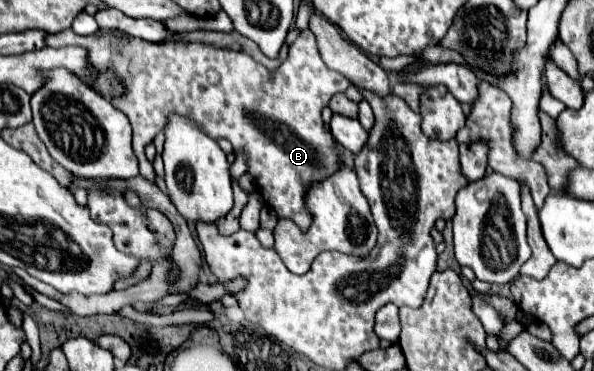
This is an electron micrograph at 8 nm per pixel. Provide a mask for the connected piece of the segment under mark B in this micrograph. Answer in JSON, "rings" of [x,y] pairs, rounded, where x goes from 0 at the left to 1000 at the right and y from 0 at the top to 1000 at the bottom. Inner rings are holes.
{"rings":[[[109,78],[109,84],[99,84],[99,89],[82,94],[82,100],[79,100],[79,121],[82,121],[82,127],[120,127],[120,121],[140,127],[140,132],[146,137],[150,170],[153,170],[160,186],[167,186],[170,197],[173,197],[173,191],[190,191],[190,197],[197,197],[197,208],[204,213],[204,229],[207,229],[207,256],[204,256],[204,261],[194,261],[187,278],[190,278],[200,299],[207,299],[207,305],[214,310],[214,321],[221,326],[221,342],[224,342],[224,407],[227,407],[227,418],[231,418],[234,434],[234,466],[237,477],[244,477],[244,482],[251,482],[254,493],[261,493],[261,461],[256,439],[246,426],[244,399],[247,396],[247,385],[254,385],[258,369],[274,348],[274,337],[278,337],[278,326],[281,326],[281,310],[291,305],[291,299],[298,299],[298,305],[305,305],[305,310],[315,310],[318,321],[328,321],[328,326],[345,348],[348,364],[359,364],[359,375],[382,375],[382,380],[389,380],[392,407],[396,407],[396,412],[409,412],[409,418],[416,423],[419,466],[426,472],[426,482],[429,482],[429,493],[433,493],[436,526],[443,531],[443,542],[446,542],[449,553],[456,547],[456,558],[466,569],[470,585],[487,585],[487,590],[493,590],[510,623],[524,606],[524,585],[520,585],[520,574],[517,574],[517,563],[513,563],[513,553],[510,553],[510,520],[513,520],[513,509],[517,509],[520,493],[540,488],[540,482],[554,477],[554,472],[564,461],[567,434],[571,434],[571,412],[567,412],[567,402],[561,396],[561,369],[557,369],[554,353],[544,348],[540,294],[554,283],[557,261],[561,261],[567,245],[571,245],[571,251],[581,251],[581,240],[588,235],[588,218],[584,218],[574,197],[557,191],[554,181],[547,181],[547,164],[540,159],[540,143],[534,137],[534,105],[527,105],[527,89],[524,89],[520,78],[507,84],[507,94],[493,111],[493,121],[490,121],[490,132],[487,132],[487,154],[473,170],[473,181],[463,191],[460,208],[456,208],[456,197],[453,197],[439,170],[426,164],[426,159],[423,159],[416,143],[409,143],[409,137],[365,132],[365,127],[352,127],[352,121],[338,121],[338,116],[315,116],[315,121],[301,121],[301,116],[251,116],[251,111],[241,111],[241,105],[231,105],[231,100],[217,100],[217,94],[207,89],[207,84],[177,84],[177,78],[163,78],[163,84],[153,89],[153,94],[130,94],[130,89],[123,89],[123,78]]]}

